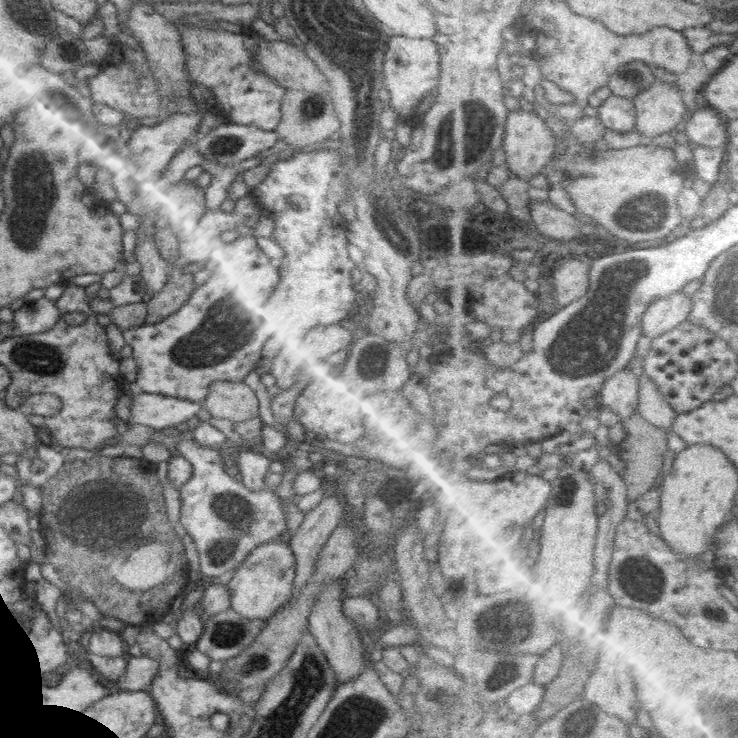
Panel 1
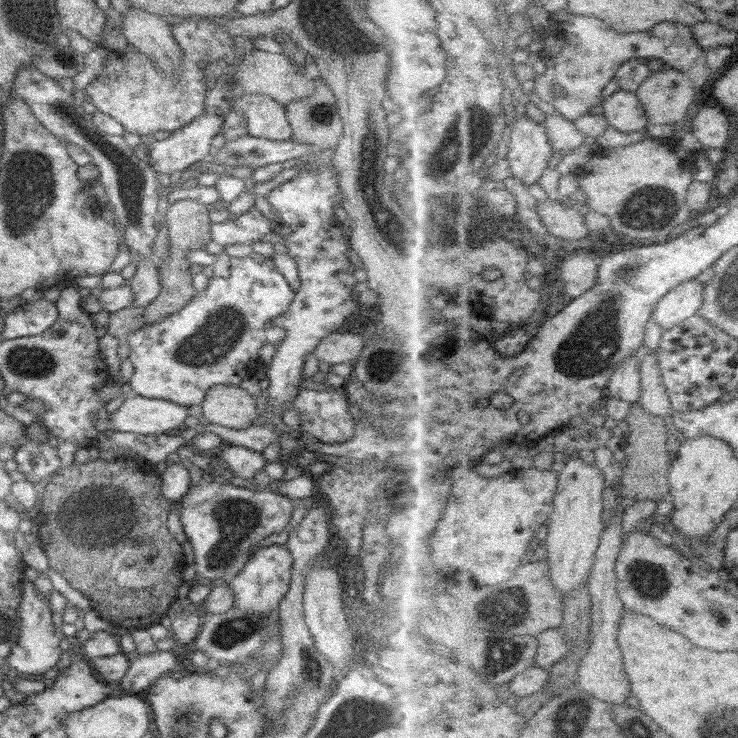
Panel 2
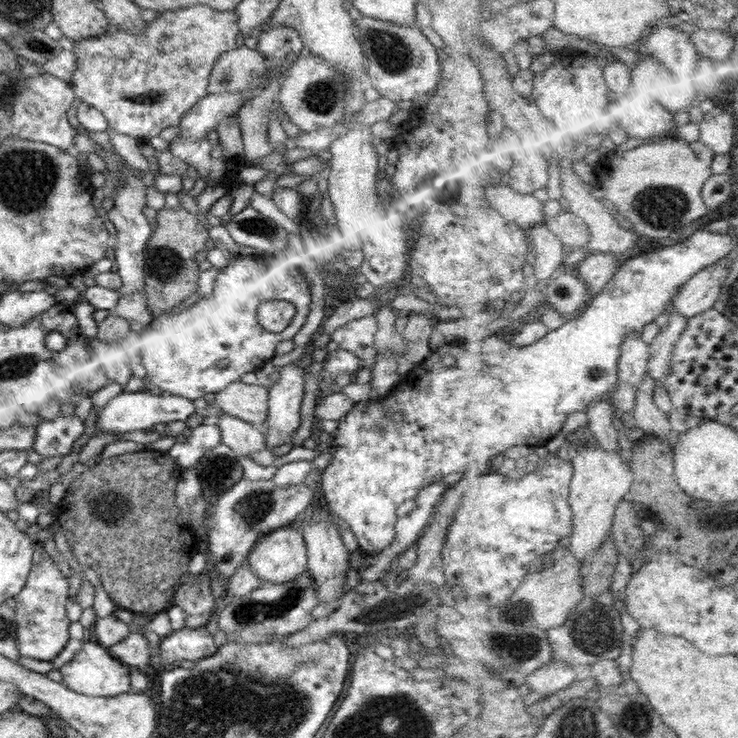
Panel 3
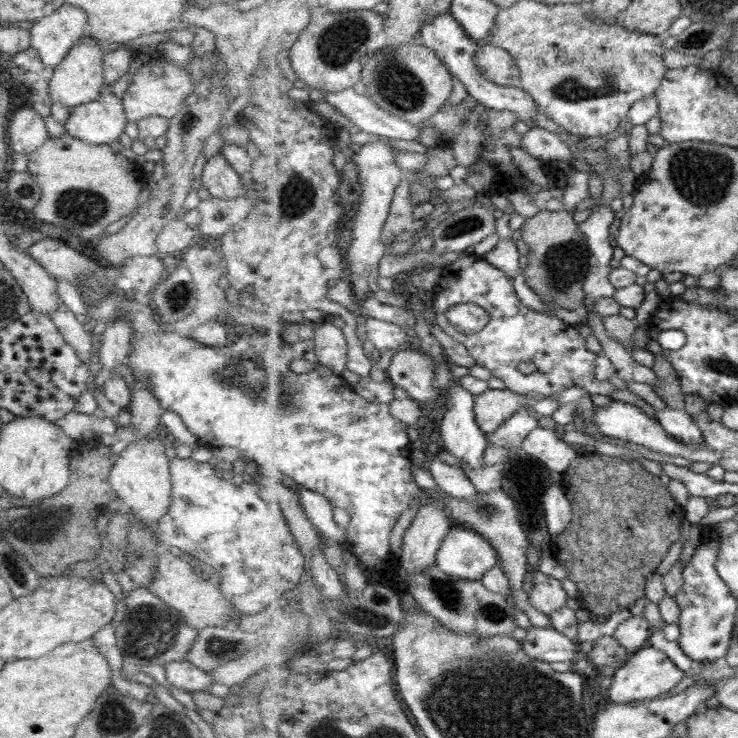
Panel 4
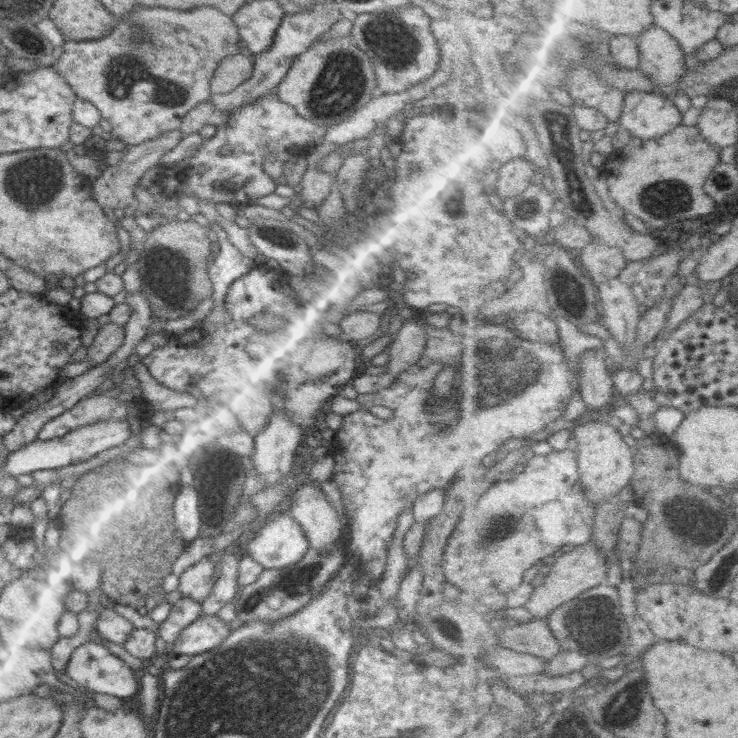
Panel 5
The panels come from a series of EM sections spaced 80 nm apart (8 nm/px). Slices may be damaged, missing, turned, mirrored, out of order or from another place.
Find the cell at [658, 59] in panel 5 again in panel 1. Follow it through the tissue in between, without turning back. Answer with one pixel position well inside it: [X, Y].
[660, 109]

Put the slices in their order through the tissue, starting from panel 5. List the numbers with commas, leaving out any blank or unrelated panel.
5, 4, 3, 2, 1

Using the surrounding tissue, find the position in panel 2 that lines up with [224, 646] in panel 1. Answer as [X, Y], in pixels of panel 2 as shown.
[219, 648]

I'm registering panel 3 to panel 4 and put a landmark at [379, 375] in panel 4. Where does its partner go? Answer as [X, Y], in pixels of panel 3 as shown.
[366, 371]

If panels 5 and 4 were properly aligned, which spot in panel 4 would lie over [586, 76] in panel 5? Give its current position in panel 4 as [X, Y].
[156, 82]

